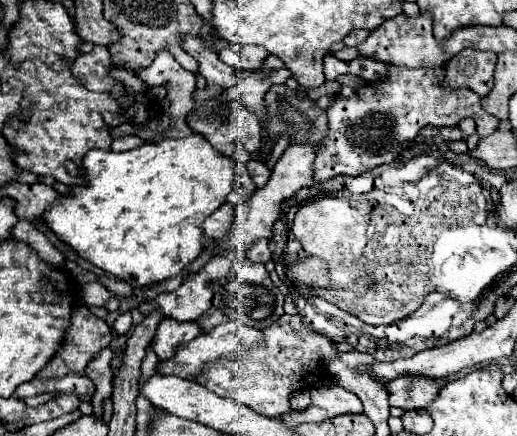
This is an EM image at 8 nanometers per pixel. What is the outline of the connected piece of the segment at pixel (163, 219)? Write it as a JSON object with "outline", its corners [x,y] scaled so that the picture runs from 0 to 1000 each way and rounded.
{"outline":[[[387,307],[348,321],[317,317],[306,326],[282,326],[248,349],[174,344],[170,358],[159,362],[159,390],[147,376],[132,381],[132,372],[128,390],[139,404],[159,404],[162,427],[139,427],[132,450],[104,459],[81,495],[85,518],[155,592],[221,628],[251,656],[306,651],[348,628],[368,601],[375,601],[391,578],[395,532],[387,528],[387,509],[437,463],[456,413],[449,367],[426,358]]]}

